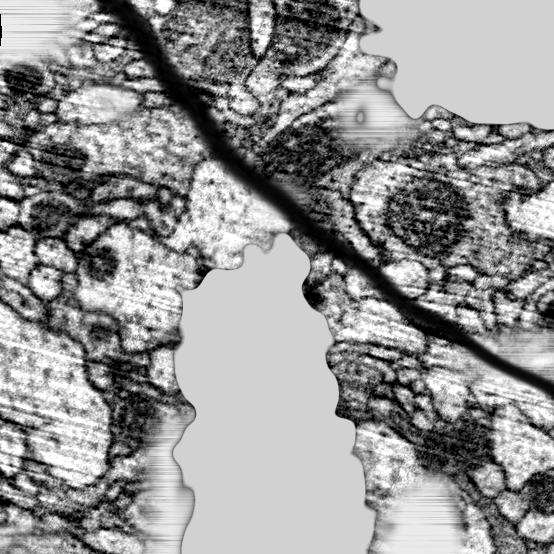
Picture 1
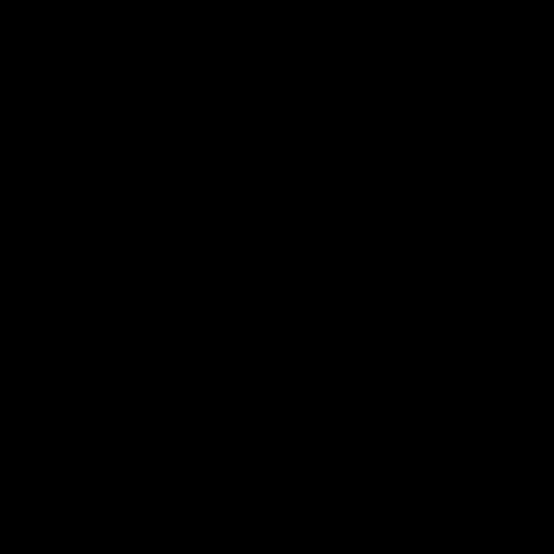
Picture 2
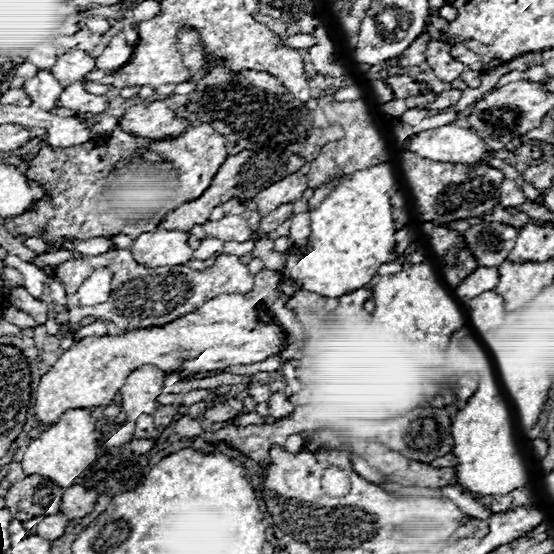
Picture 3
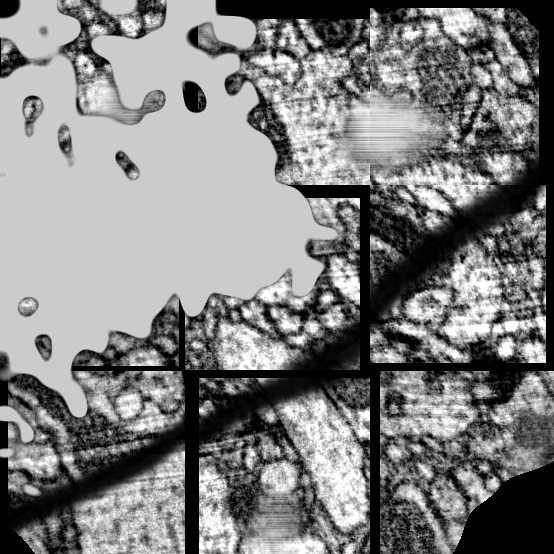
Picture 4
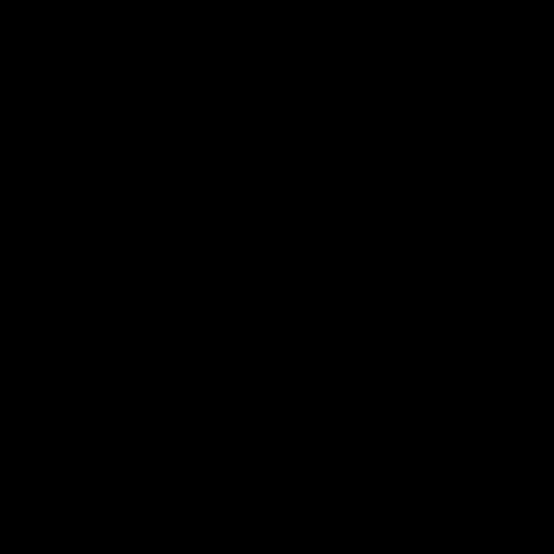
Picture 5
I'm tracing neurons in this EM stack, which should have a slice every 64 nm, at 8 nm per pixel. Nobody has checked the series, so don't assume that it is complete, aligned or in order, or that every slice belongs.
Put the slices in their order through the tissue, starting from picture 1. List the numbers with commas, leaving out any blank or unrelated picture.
1, 3, 4

